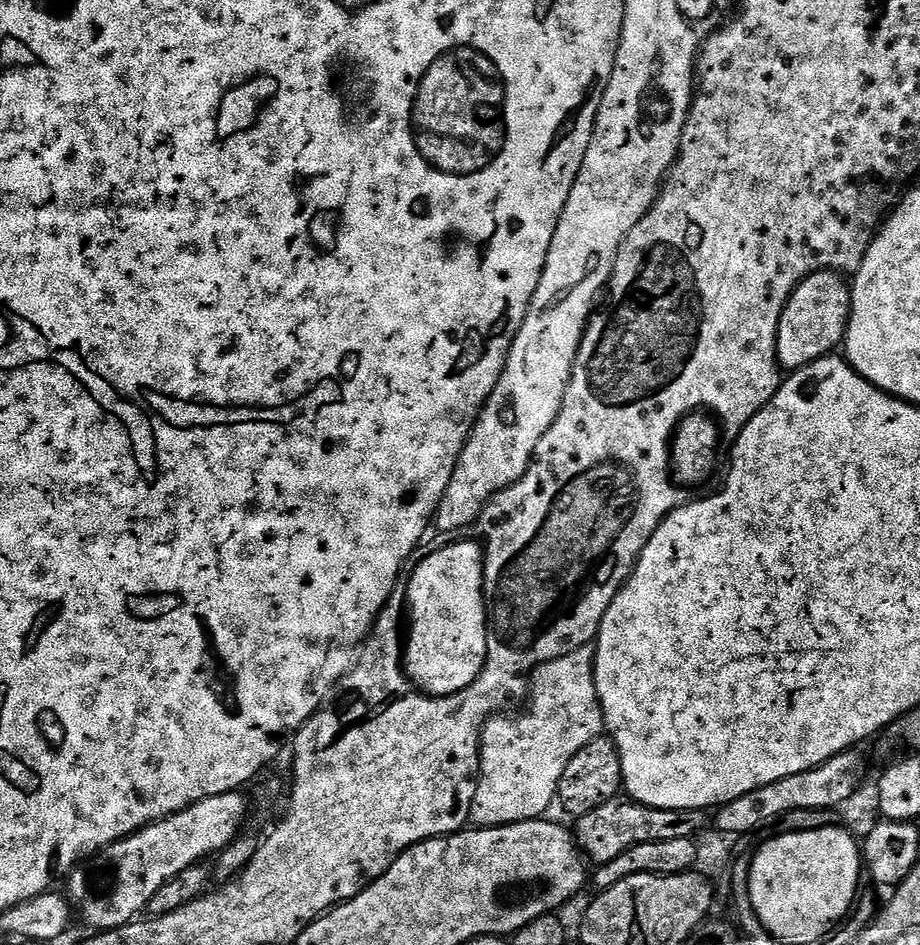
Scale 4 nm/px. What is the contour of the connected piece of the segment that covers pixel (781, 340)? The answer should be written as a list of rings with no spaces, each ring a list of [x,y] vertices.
[[[831,270],[813,272],[793,290],[784,306],[776,335],[776,361],[781,369],[804,368],[810,362],[835,353],[843,345],[852,306],[852,294],[844,280],[843,275]]]

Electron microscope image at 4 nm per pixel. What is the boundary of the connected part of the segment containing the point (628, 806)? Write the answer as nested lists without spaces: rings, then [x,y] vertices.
[[[617,798],[598,806],[598,810],[590,810],[590,814],[579,817],[575,821],[574,835],[576,846],[593,865],[614,862],[618,854],[626,854],[634,846],[642,846],[646,842],[670,842],[670,838],[693,839],[705,831],[710,820],[707,811],[691,808],[690,810],[670,810],[669,808],[651,808],[638,804],[631,798]]]

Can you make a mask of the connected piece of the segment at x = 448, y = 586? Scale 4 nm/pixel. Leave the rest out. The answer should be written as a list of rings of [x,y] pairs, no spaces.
[[[454,542],[430,553],[415,568],[406,590],[410,632],[402,666],[417,689],[432,698],[452,696],[472,685],[488,657],[484,551],[474,542]]]

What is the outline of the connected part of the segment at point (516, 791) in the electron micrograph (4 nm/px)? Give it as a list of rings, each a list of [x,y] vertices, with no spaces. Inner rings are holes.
[[[587,644],[586,646],[582,646],[578,650],[574,650],[570,654],[566,654],[562,658],[554,658],[550,662],[546,662],[545,664],[539,664],[536,668],[535,672],[531,673],[530,676],[530,691],[526,697],[526,705],[528,704],[528,709],[525,710],[521,716],[516,716],[513,720],[503,720],[505,717],[503,715],[497,714],[492,717],[491,720],[487,720],[484,724],[484,731],[480,734],[480,775],[476,782],[476,793],[474,794],[474,798],[472,799],[472,815],[470,817],[471,823],[478,828],[501,828],[503,824],[521,824],[522,822],[526,822],[527,820],[539,820],[541,817],[545,815],[544,812],[547,810],[551,804],[554,804],[554,801],[557,799],[556,791],[558,790],[558,786],[560,785],[560,779],[562,778],[562,774],[566,774],[566,766],[570,766],[570,758],[574,758],[574,754],[578,754],[578,750],[582,750],[582,746],[590,746],[590,742],[594,742],[594,738],[598,738],[599,736],[605,735],[606,729],[604,727],[604,711],[602,710],[602,706],[600,705],[600,699],[598,698],[598,690],[596,689],[596,649],[592,644]]]

